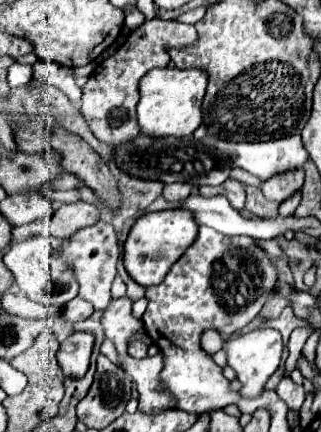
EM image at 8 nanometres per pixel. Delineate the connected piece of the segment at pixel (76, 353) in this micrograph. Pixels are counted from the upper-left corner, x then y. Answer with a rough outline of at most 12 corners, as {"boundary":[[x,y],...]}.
{"boundary":[[72,333],[58,349],[66,377],[84,377],[94,337]]}

